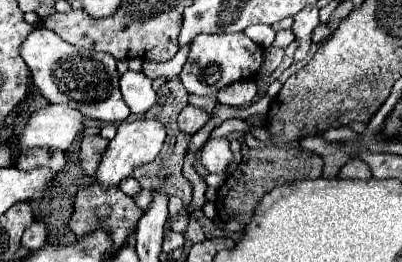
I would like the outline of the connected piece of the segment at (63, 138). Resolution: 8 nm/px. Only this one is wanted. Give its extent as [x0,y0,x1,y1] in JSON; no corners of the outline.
[18,104,84,150]

